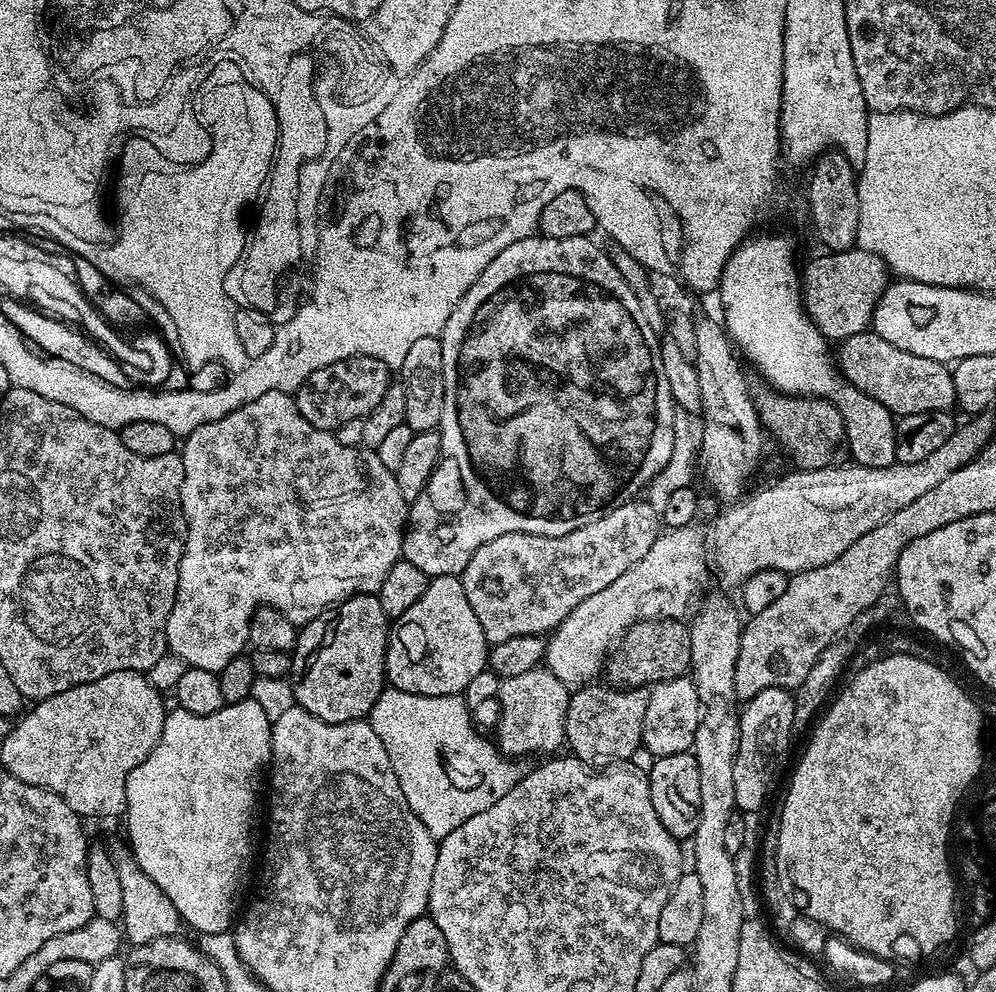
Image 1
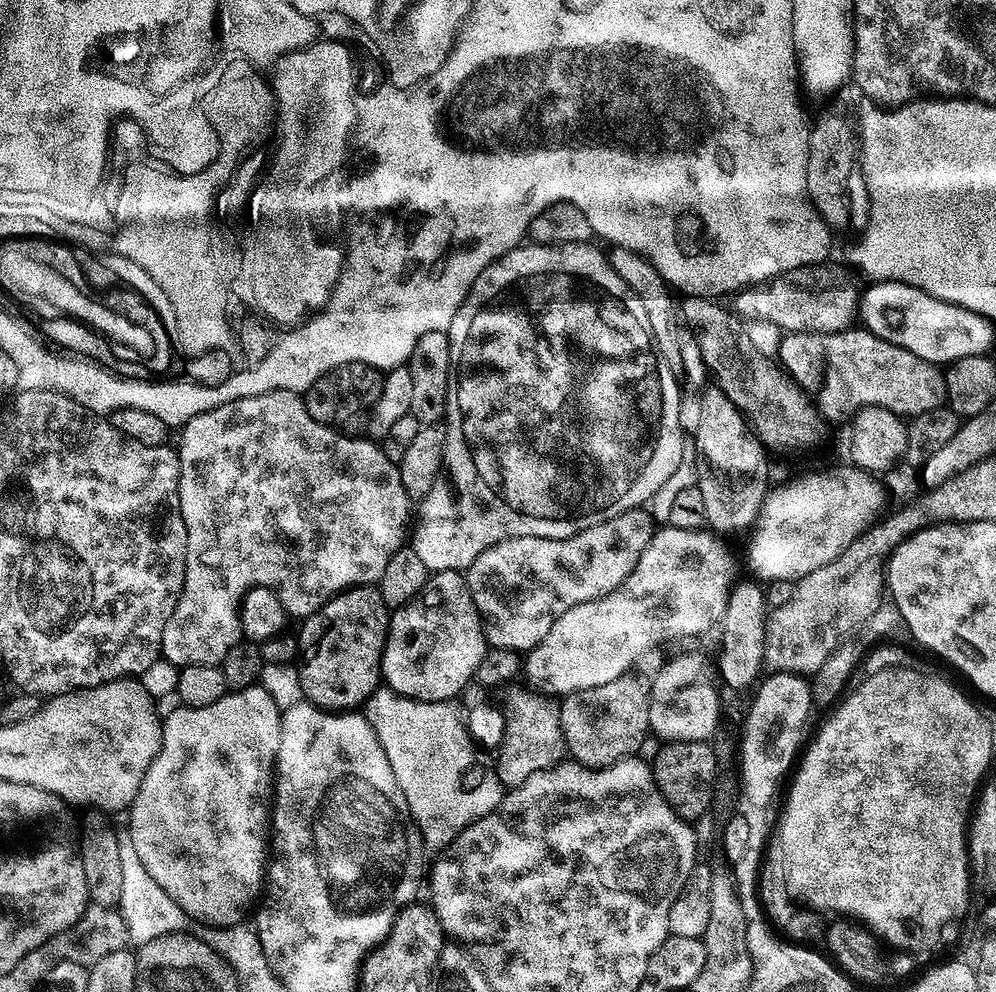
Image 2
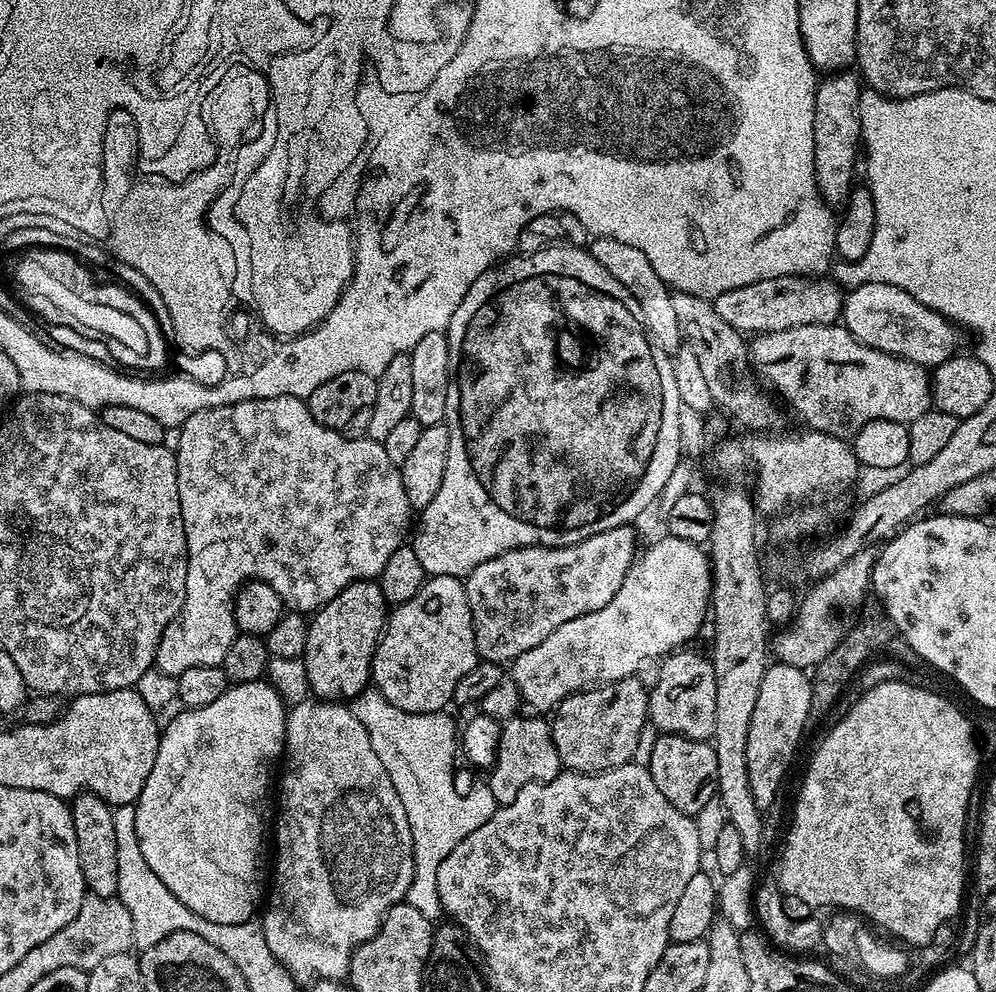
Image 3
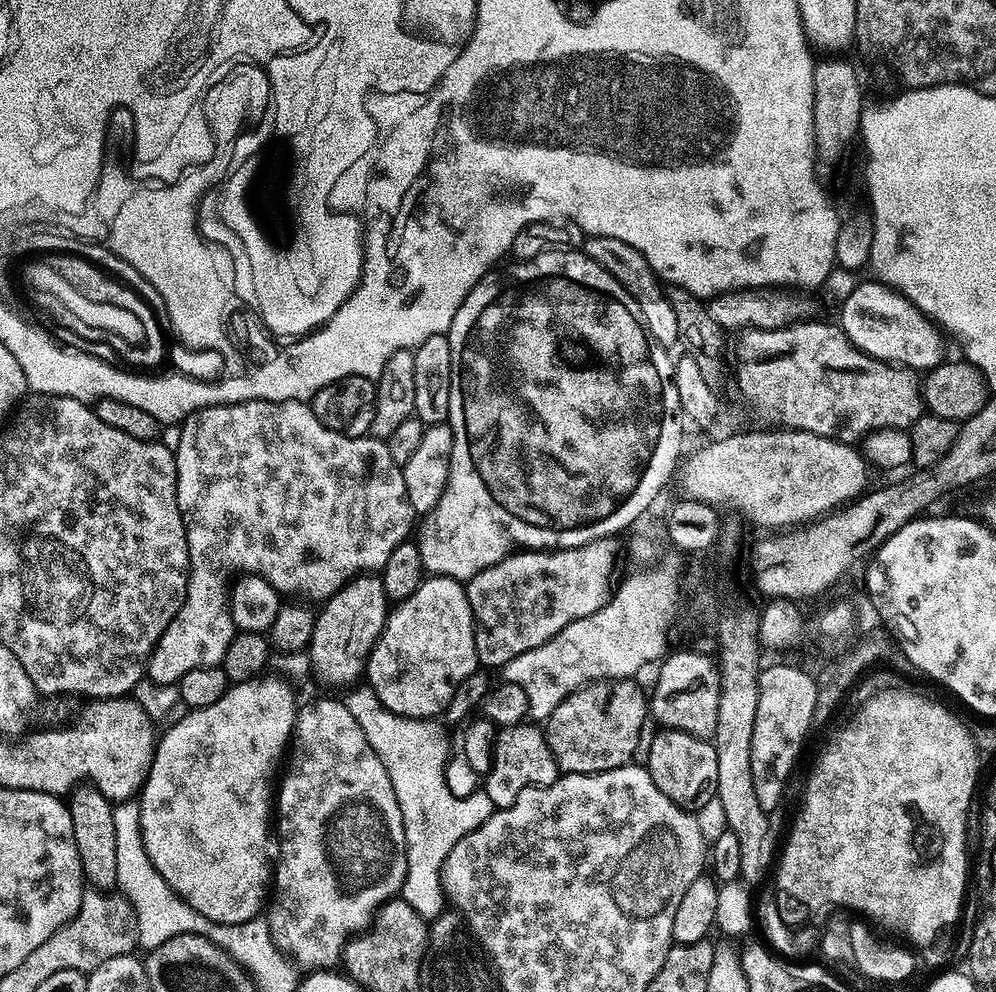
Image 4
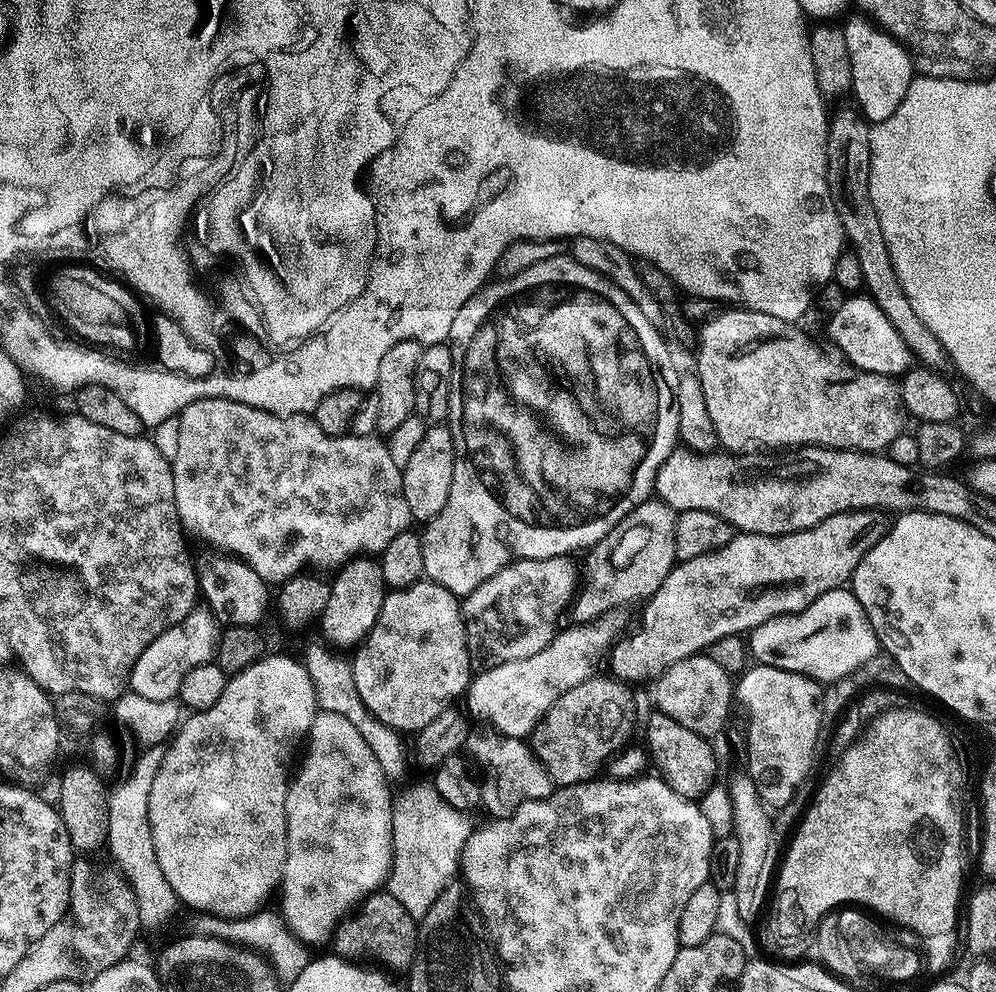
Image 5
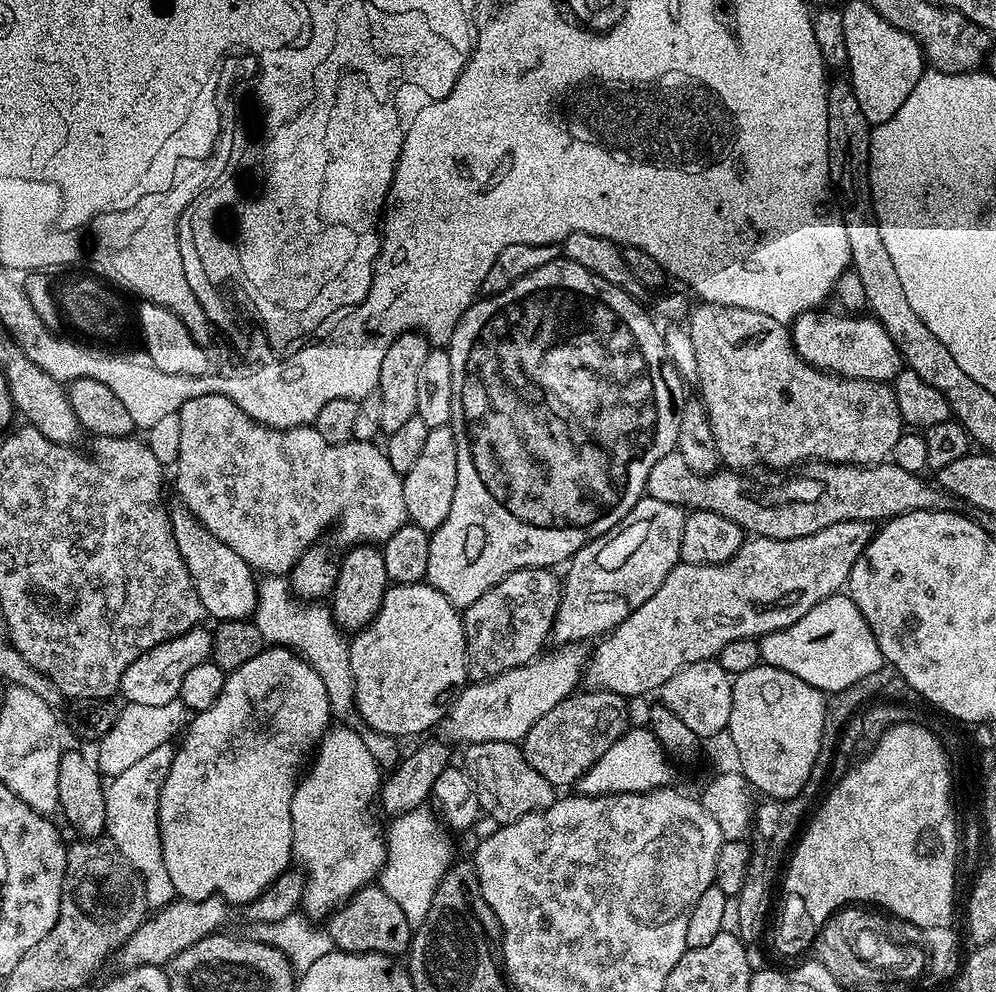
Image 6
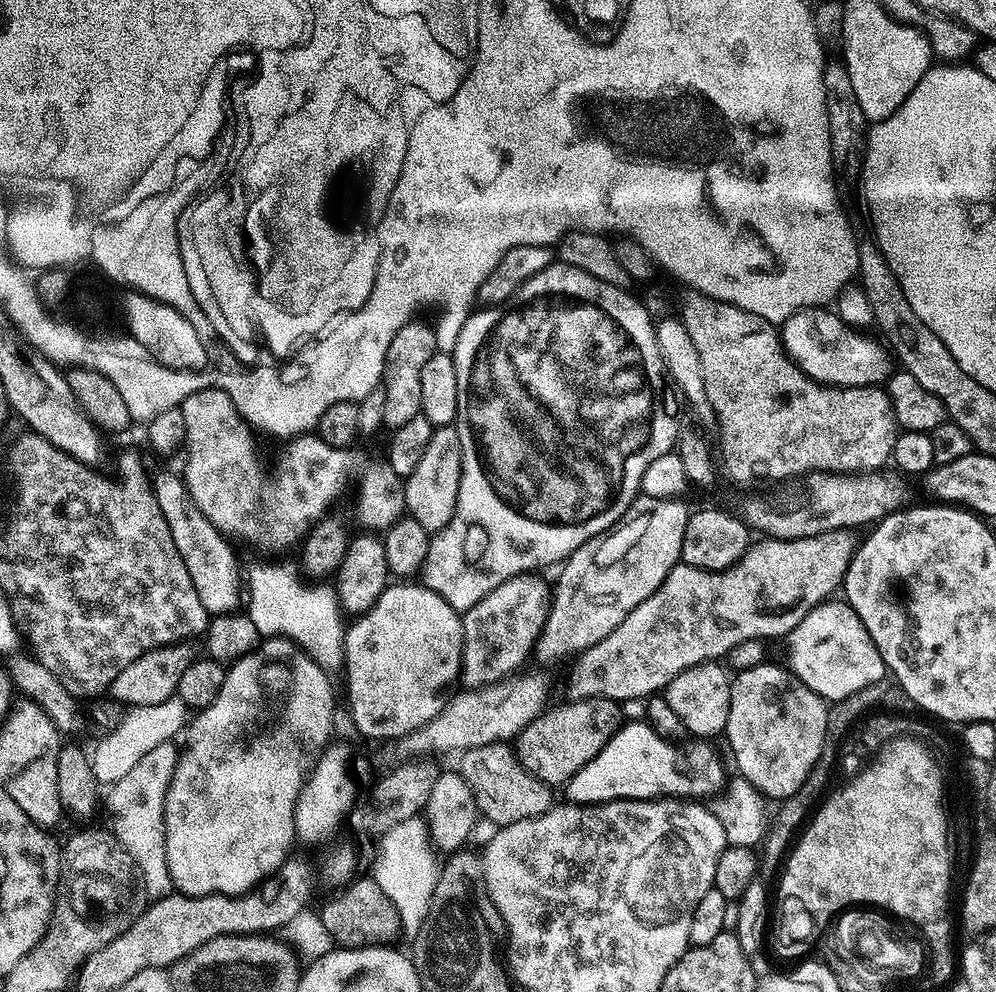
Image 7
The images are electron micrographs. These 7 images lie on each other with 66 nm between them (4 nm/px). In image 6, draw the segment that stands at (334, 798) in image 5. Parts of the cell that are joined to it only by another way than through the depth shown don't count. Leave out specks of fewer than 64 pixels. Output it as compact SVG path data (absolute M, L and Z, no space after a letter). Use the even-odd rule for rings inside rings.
M332 726L321 736L310 767L296 785L290 802L292 859L304 871L298 904L309 921L323 921L359 888L373 883L384 867L386 840L382 828L372 824L372 804L374 808L382 783L380 772L381 765L366 750L359 731Z

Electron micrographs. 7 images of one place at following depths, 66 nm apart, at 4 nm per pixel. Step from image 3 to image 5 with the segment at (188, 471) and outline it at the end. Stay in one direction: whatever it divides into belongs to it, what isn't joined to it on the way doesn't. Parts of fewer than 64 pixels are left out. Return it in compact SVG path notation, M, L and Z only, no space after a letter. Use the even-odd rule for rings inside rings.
M202 398L198 402L190 402L190 406L182 409L175 424L176 453L171 453L170 463L174 478L174 502L185 533L189 537L197 536L198 539L213 544L221 553L243 560L252 567L254 574L261 576L269 586L279 586L285 580L301 575L305 570L316 570L312 568L339 570L350 560L382 553L386 550L386 546L390 546L390 542L394 542L394 538L398 538L398 534L409 531L413 523L410 506L406 506L402 490L402 470L394 466L388 445L379 435L331 436L318 427L311 415L276 416L273 412L258 410L254 406L228 398ZM207 607L193 608L190 614L186 614L186 618L182 618L182 622L166 629L158 638L154 638L154 642L150 642L150 646L146 646L146 650L142 650L142 658L134 662L131 691L142 694L142 698L177 699L182 678L190 674L194 666L213 663L220 633L218 621Z

